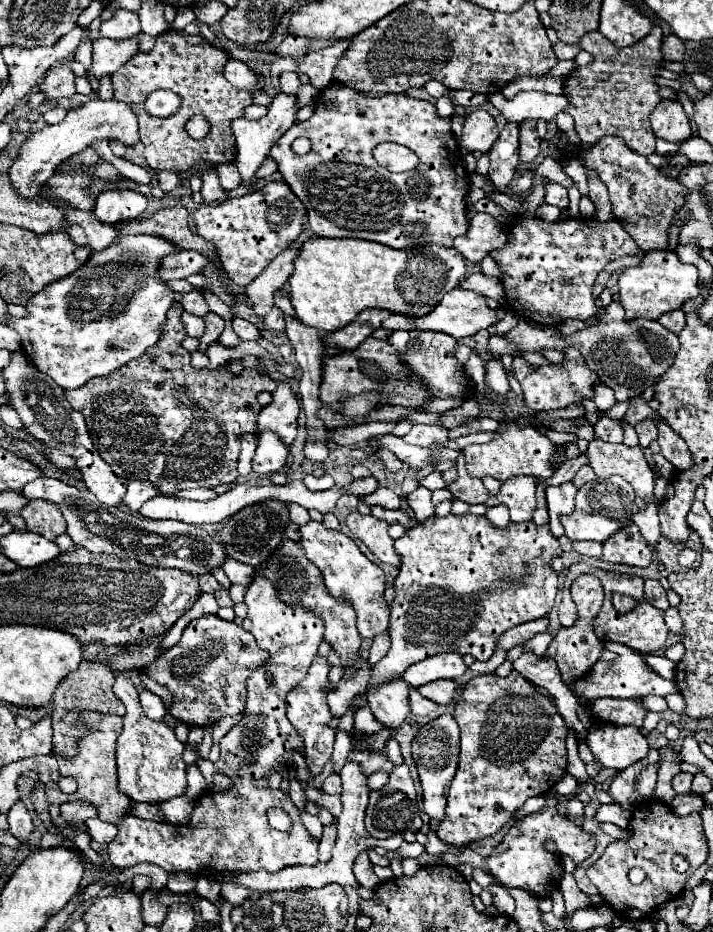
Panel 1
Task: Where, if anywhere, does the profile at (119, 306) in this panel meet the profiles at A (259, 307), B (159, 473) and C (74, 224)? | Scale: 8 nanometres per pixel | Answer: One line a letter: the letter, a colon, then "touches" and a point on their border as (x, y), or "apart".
A: apart
B: touches (131, 360)
C: touches (107, 246)

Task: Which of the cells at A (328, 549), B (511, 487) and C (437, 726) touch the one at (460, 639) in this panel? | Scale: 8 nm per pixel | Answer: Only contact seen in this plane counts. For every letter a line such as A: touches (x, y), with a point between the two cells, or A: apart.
A: touches (389, 617)
B: touches (520, 523)
C: apart

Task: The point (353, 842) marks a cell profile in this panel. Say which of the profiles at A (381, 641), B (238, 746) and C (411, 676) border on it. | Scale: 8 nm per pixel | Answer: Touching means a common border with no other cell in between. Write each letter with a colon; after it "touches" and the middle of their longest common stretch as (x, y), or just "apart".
A: apart
B: touches (268, 871)
C: apart

